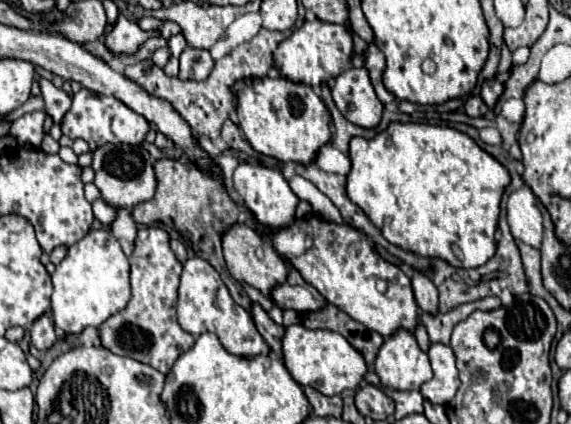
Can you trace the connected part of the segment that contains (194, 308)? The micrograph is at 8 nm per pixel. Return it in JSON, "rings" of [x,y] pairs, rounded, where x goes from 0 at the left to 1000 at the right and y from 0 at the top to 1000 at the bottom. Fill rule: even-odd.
{"rings":[[[347,604],[329,608],[322,618],[322,642],[315,651],[315,684],[312,684],[312,759],[340,797],[347,797],[357,783],[378,788],[385,811],[403,835],[413,840],[452,840],[473,830],[462,797],[448,778],[441,745],[406,708],[378,632]]]}

